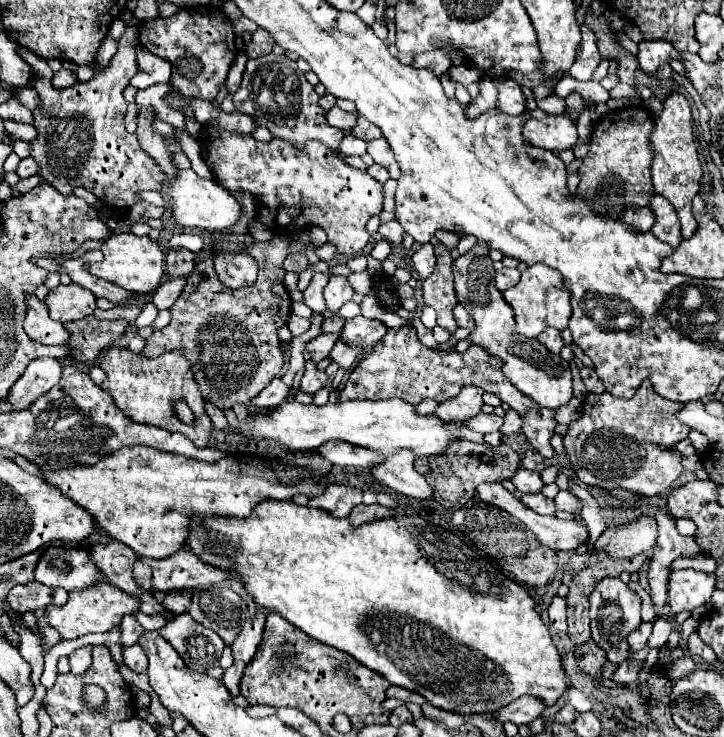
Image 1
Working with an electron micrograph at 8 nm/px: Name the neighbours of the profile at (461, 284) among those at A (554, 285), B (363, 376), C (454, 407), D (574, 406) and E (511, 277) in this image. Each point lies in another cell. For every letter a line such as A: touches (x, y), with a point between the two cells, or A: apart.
A: touches (514, 319)
B: touches (510, 381)
C: apart
D: touches (563, 403)
E: touches (495, 284)

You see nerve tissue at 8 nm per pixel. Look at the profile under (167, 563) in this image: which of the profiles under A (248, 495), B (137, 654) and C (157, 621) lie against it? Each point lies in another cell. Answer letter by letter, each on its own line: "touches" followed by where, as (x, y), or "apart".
A: touches (161, 557)
B: apart
C: apart

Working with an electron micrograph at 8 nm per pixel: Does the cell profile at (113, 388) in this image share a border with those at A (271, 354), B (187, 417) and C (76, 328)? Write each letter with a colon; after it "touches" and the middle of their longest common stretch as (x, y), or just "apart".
A: touches (187, 358)
B: touches (188, 407)
C: touches (104, 351)

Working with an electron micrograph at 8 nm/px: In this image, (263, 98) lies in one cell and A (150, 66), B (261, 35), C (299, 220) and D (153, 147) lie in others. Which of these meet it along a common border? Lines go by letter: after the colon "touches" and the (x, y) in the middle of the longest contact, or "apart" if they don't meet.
A: apart
B: touches (260, 55)
C: touches (307, 140)
D: apart

